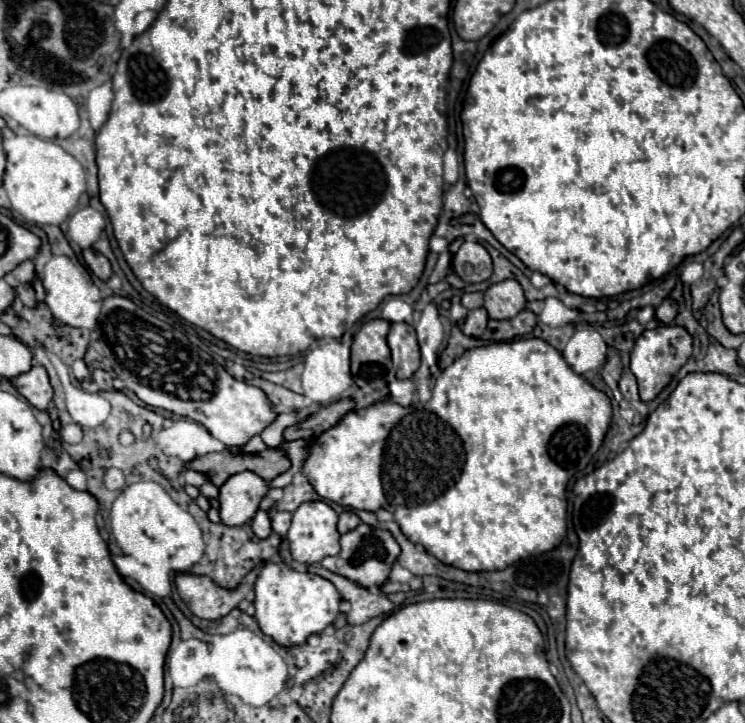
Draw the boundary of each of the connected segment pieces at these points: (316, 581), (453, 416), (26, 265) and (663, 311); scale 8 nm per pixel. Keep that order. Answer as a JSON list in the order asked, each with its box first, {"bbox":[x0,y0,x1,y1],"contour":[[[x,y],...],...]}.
[{"bbox":[256,561,340,647],"contour":[[[268,561],[256,581],[256,621],[264,635],[272,637],[282,647],[302,645],[310,635],[322,633],[334,623],[340,613],[340,593],[324,577],[312,573],[298,573],[282,563]]]},{"bbox":[302,337,612,571],"contour":[[[532,337],[532,339],[516,339],[516,341],[504,341],[504,343],[490,343],[482,347],[472,347],[464,351],[458,359],[454,359],[452,365],[448,365],[436,379],[432,399],[428,403],[402,407],[394,401],[386,401],[386,403],[374,403],[370,407],[346,413],[332,429],[322,433],[310,445],[310,455],[302,467],[302,473],[308,477],[308,481],[312,483],[312,487],[322,499],[334,501],[350,509],[392,511],[394,521],[400,525],[402,533],[410,541],[420,543],[438,561],[464,569],[464,571],[498,571],[516,563],[518,559],[552,551],[554,547],[562,543],[562,539],[566,537],[568,481],[590,463],[590,459],[594,457],[594,453],[604,441],[604,435],[610,427],[610,419],[612,419],[610,399],[602,391],[594,389],[588,381],[584,381],[578,373],[574,373],[570,365],[564,361],[562,353],[556,351],[546,341]]]},{"bbox":[12,261,34,283],"contour":[[[32,261],[20,263],[20,265],[12,271],[12,275],[14,275],[14,279],[16,279],[18,283],[32,283],[32,279],[34,279],[34,263],[32,263]]]},{"bbox":[656,299,678,325],"contour":[[[664,299],[664,301],[662,301],[662,305],[656,309],[656,319],[658,319],[660,323],[666,323],[666,325],[670,325],[670,323],[674,321],[676,313],[678,313],[678,307],[676,307],[676,303],[674,303],[672,299]]]}]

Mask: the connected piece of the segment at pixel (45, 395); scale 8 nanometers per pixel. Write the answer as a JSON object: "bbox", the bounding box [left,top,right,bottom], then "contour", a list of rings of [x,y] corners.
{"bbox":[14,367,52,409],"contour":[[[32,367],[28,373],[20,375],[14,379],[14,387],[18,389],[20,395],[24,395],[30,405],[34,405],[36,409],[46,409],[48,403],[52,401],[52,385],[48,381],[48,373],[44,367]]]}

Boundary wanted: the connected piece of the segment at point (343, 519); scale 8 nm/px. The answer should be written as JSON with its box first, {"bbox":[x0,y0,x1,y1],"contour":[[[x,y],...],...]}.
{"bbox":[338,511,360,533],"contour":[[[342,511],[340,513],[340,521],[338,521],[338,531],[340,533],[352,531],[356,525],[360,525],[360,517],[354,511]]]}

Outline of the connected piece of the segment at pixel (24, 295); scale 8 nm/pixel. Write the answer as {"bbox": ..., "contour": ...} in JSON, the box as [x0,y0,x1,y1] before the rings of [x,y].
{"bbox":[16,285,36,307],"contour":[[[18,285],[16,287],[16,295],[20,297],[20,301],[26,305],[26,307],[36,307],[36,293],[32,289],[32,285]]]}

